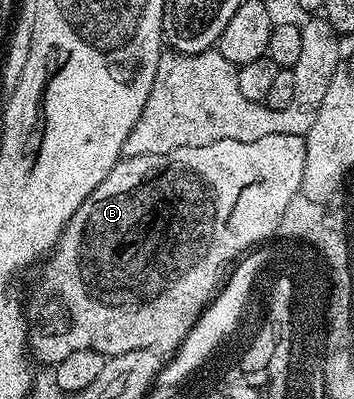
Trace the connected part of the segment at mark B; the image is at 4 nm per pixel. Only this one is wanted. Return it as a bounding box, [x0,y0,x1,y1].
[26,135,306,367]

